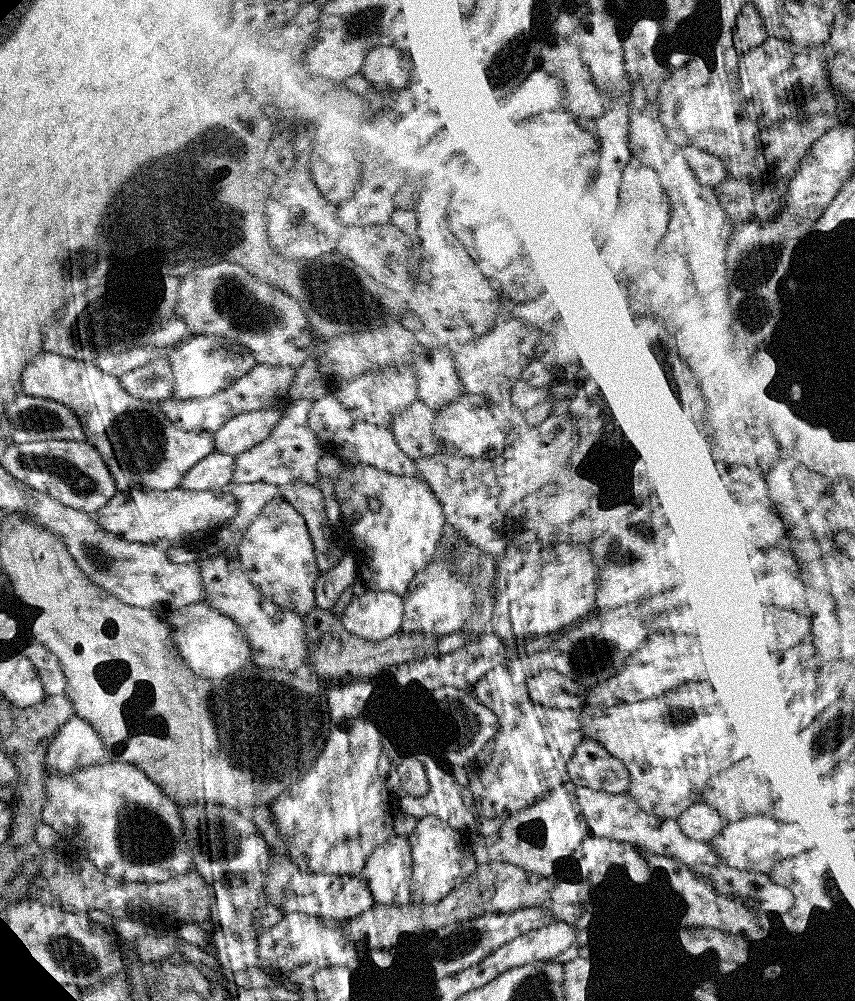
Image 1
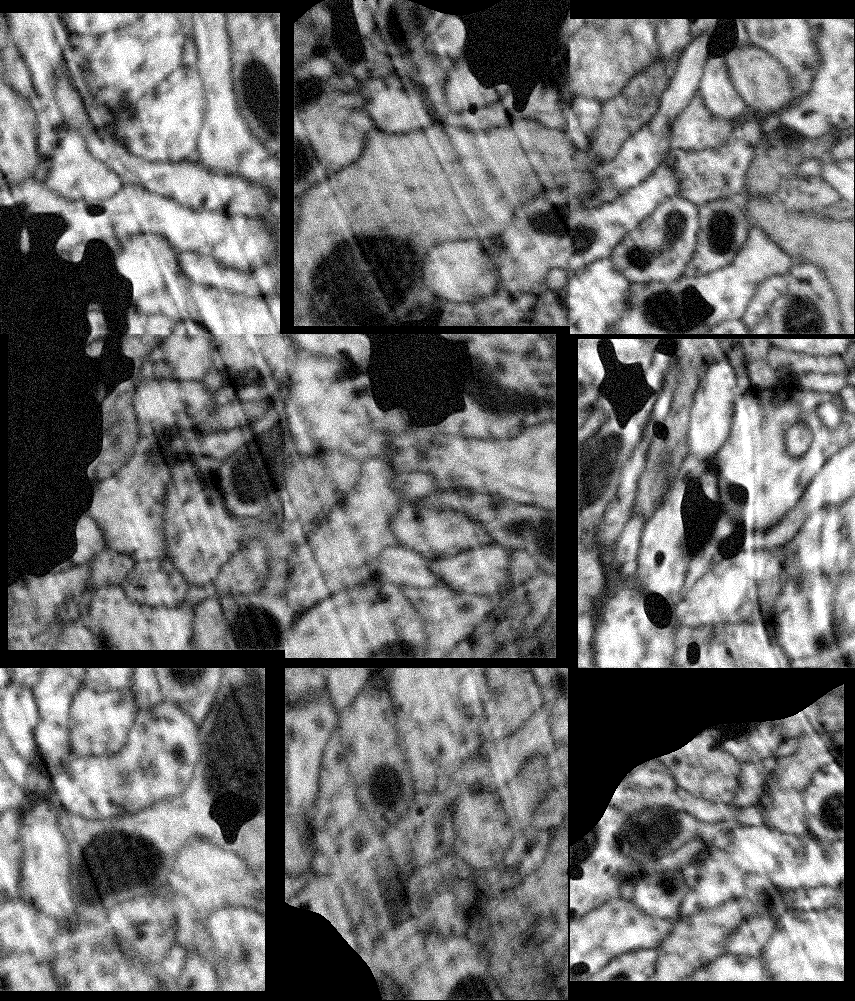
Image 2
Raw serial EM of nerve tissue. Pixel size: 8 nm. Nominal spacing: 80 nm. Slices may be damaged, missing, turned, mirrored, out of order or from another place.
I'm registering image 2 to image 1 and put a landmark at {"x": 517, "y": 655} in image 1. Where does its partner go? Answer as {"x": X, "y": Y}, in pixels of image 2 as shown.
{"x": 590, "y": 585}

